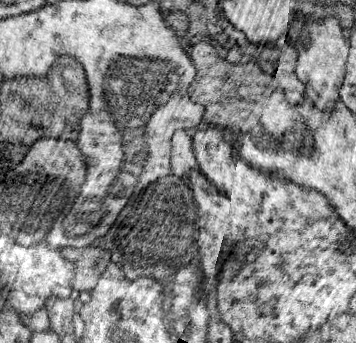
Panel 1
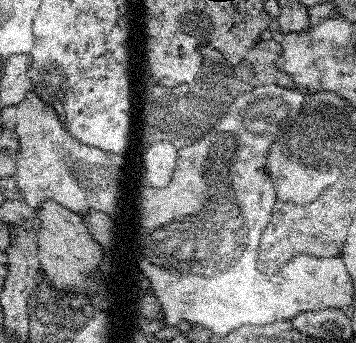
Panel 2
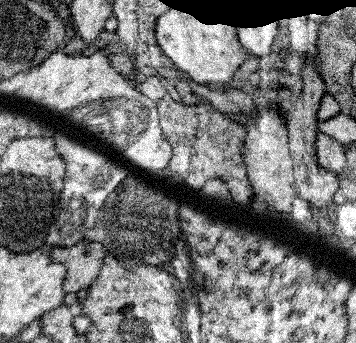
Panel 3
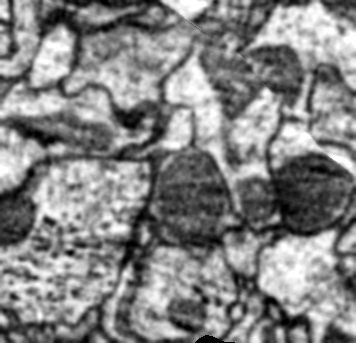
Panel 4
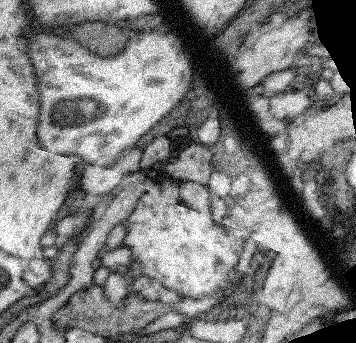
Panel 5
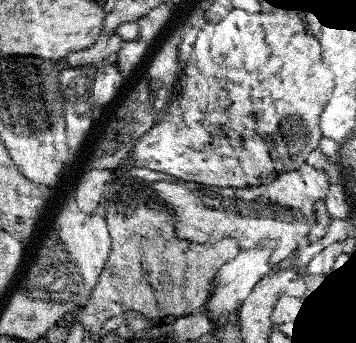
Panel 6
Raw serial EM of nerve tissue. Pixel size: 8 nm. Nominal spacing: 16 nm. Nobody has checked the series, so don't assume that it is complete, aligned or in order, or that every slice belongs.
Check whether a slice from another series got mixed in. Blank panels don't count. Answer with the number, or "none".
5

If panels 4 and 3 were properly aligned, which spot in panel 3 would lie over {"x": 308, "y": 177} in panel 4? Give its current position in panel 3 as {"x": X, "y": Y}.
{"x": 26, "y": 194}

